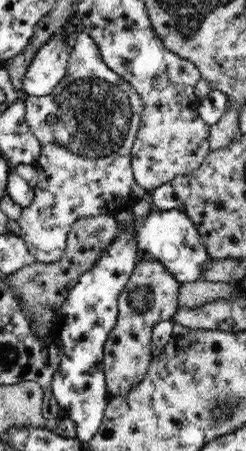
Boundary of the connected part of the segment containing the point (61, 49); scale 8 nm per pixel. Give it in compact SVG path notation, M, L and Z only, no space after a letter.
M61 30L45 46L41 46L22 80L22 95L37 98L50 96L65 78L69 62L66 37L66 32Z

